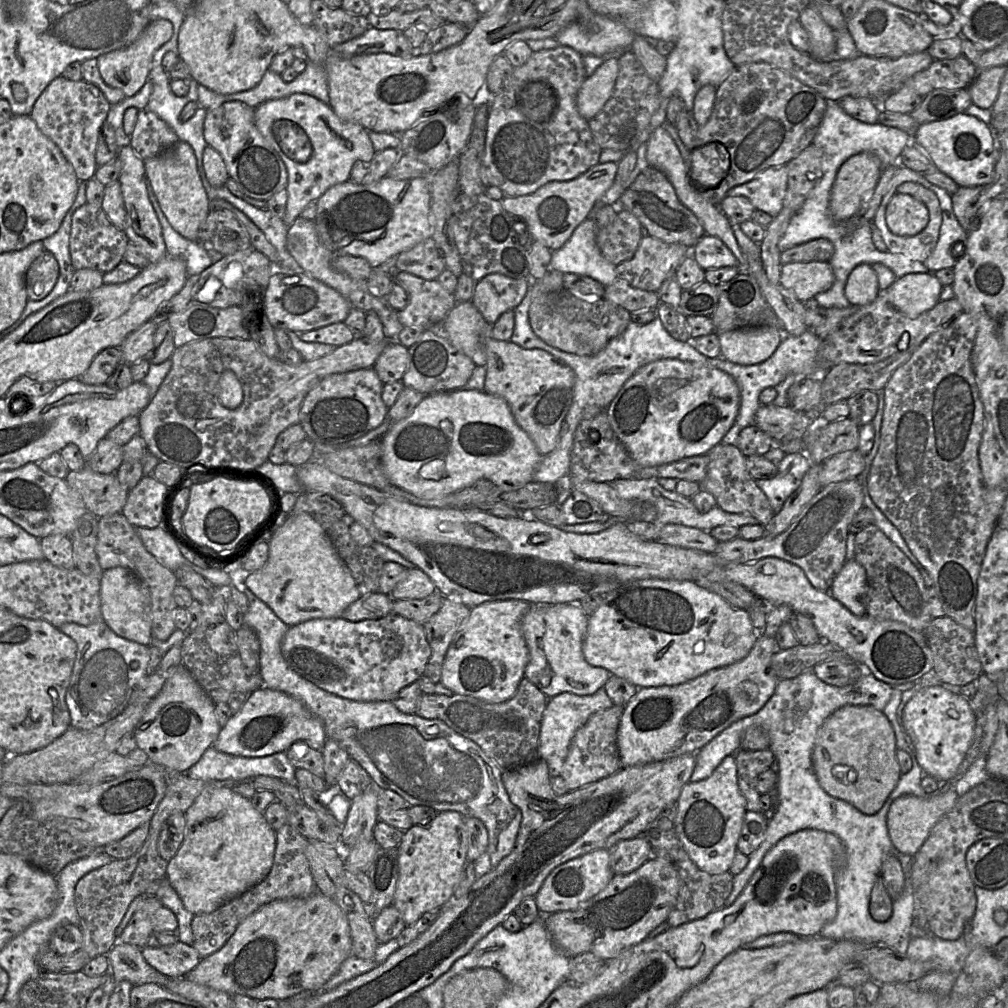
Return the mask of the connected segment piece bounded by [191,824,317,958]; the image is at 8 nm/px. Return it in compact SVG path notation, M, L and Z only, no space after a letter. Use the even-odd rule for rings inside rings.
M285 824L275 831L275 835L274 860L267 877L244 894L221 905L215 911L193 917L191 922L192 946L198 951L201 958L205 958L221 949L234 934L238 925L262 906L276 900L309 897L317 891L306 857L309 840L289 824Z

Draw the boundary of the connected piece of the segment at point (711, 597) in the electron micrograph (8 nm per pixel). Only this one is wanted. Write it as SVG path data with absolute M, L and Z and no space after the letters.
M657 578L636 580L608 592L603 596L600 606L588 617L586 634L582 643L582 652L585 661L593 667L606 669L611 676L626 680L639 688L677 686L691 681L713 669L725 667L745 658L753 648L760 633L750 620L747 610L733 607L719 595L697 586L692 581L662 580Z

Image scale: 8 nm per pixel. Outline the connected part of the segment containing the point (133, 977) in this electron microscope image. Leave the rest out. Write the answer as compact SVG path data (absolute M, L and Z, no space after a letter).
M118 938L105 955L109 959L109 973L116 984L125 980L133 986L154 983L165 988L166 982L172 979L151 967L143 958L140 948L119 942Z

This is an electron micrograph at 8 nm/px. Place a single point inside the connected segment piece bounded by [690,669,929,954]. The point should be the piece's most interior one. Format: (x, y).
(793, 715)

